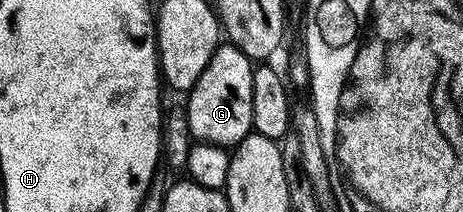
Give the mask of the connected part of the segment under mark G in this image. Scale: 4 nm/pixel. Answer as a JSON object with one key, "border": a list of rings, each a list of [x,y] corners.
{"border":[[[237,47],[218,48],[203,77],[190,94],[188,128],[192,136],[220,147],[233,147],[250,134],[253,126],[254,66]]]}

